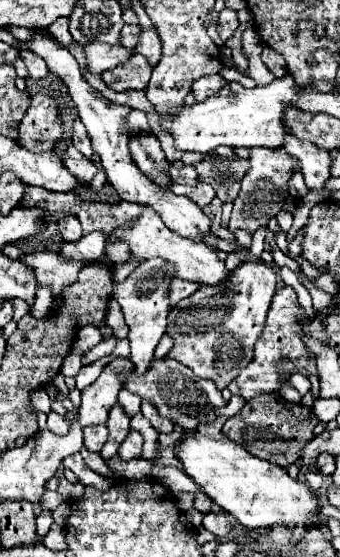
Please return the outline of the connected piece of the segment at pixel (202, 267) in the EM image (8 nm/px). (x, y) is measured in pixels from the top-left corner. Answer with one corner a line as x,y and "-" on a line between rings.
143,207
143,213
137,221
133,221
133,229
117,229
113,235
111,235
111,243
117,243
117,241
125,241
129,243
131,247
131,255
135,257
135,263
133,261
127,261
123,265
117,265
115,271
113,271
113,277
115,281
125,281
125,277
137,267
139,261
143,259
149,259
149,257
161,257
169,263
175,265
177,269
177,277
179,279
187,279
187,281
197,281
197,283
203,283
203,285
223,285
229,277
229,269
225,267
225,261
221,261
217,257
217,251
207,247
205,243
195,243
191,239
183,239
179,237
175,231
171,231
163,221
161,217
153,211
153,209
147,209

